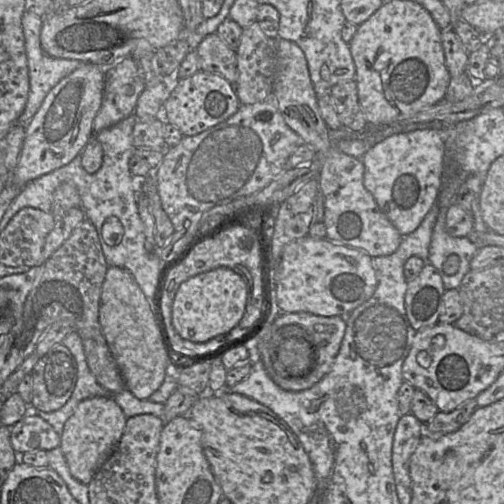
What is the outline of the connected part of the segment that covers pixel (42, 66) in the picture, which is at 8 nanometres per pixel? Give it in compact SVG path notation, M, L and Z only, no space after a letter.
M25 11L22 27L28 58L29 94L18 124L26 126L39 110L45 97L64 77L76 70L82 62L55 58L46 54L40 41L44 17Z

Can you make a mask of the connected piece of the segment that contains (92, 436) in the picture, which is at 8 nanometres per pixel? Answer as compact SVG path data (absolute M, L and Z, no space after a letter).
M92 397L78 404L63 427L59 446L64 454L70 473L76 480L85 485L92 481L96 472L117 447L126 421L127 417L111 397Z

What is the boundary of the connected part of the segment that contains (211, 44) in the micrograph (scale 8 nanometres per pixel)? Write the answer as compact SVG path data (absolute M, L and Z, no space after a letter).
M217 33L207 35L195 51L200 59L200 71L219 74L233 86L236 84L236 53Z

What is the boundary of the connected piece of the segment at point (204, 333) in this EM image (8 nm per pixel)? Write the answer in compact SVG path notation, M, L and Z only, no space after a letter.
M219 267L198 274L179 286L172 304L172 325L181 338L193 343L208 342L229 335L239 329L247 294L243 278L229 268Z

